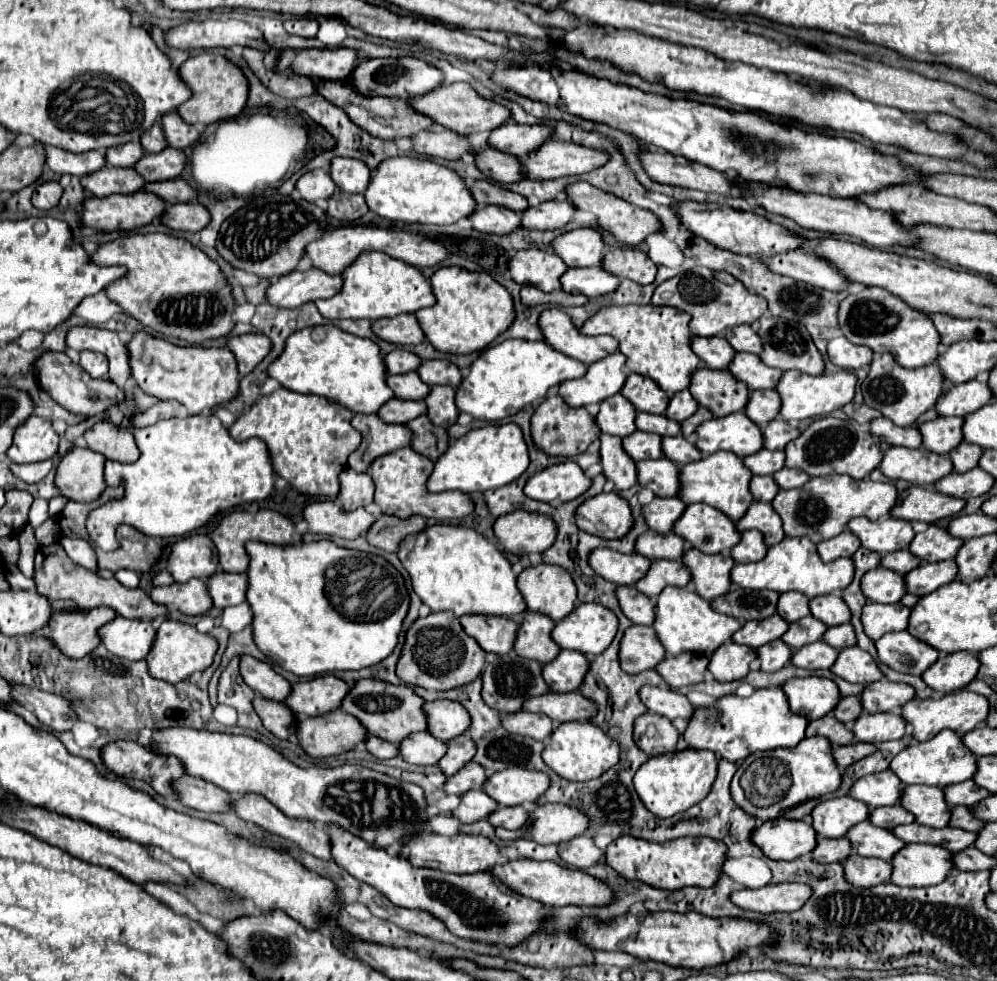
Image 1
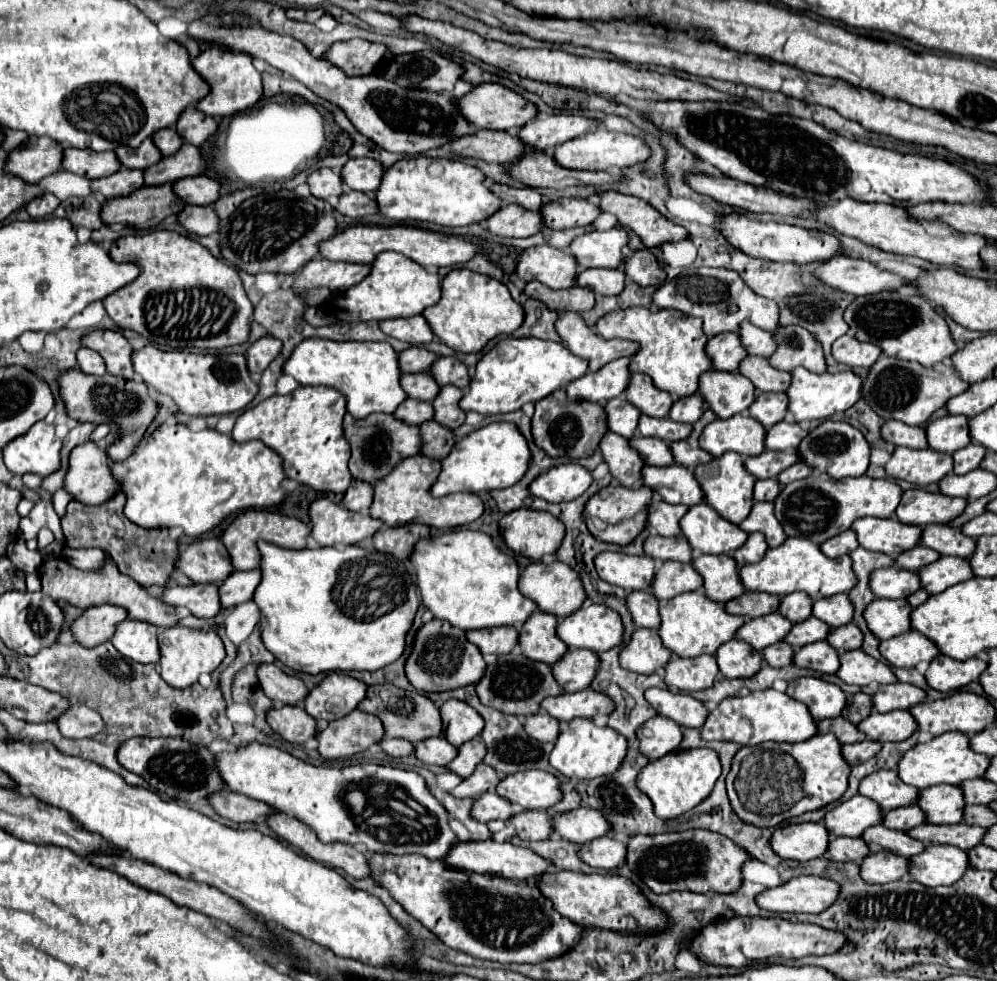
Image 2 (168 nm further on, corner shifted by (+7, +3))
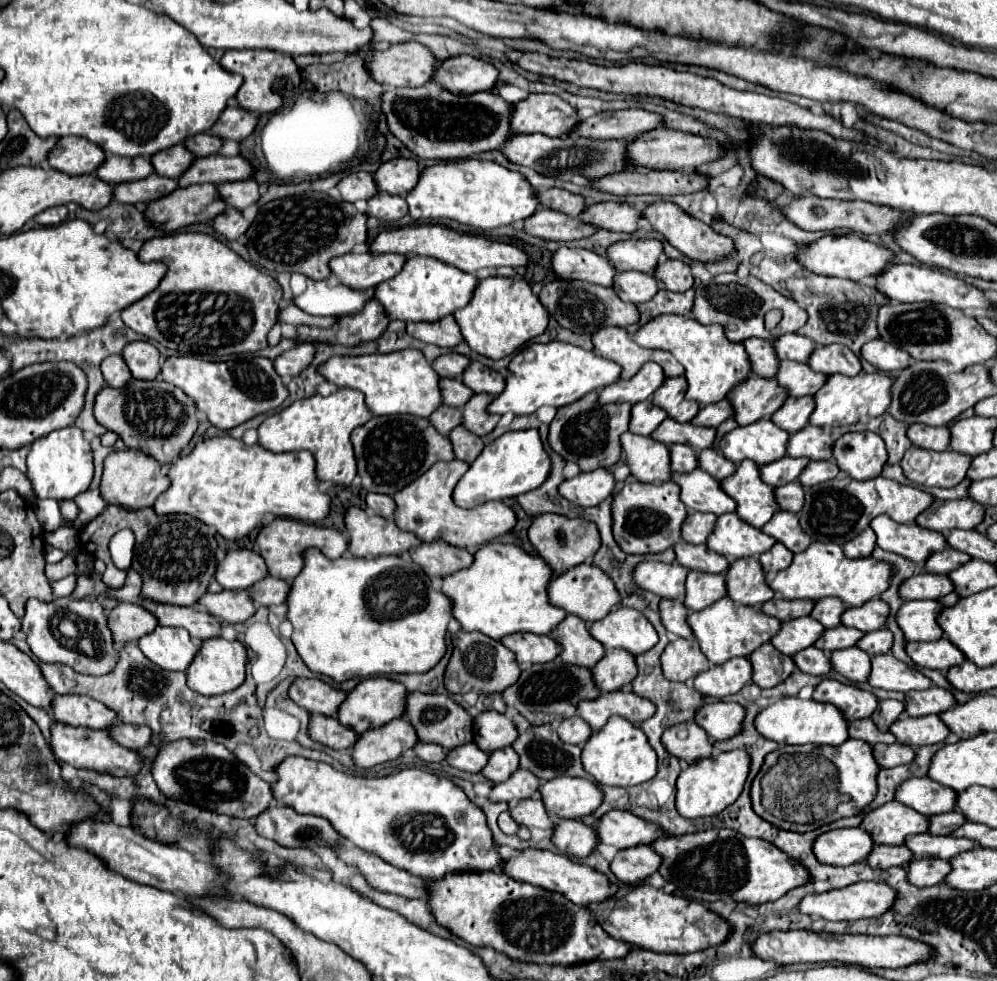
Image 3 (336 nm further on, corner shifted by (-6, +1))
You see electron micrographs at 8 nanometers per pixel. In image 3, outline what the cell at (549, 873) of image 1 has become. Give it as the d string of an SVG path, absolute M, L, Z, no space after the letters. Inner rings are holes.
M647 882L635 886L631 892L621 890L617 892L617 896L597 906L593 904L591 912L595 914L603 930L607 930L607 934L611 934L613 938L625 940L637 948L653 952L665 952L665 954L699 952L715 944L723 944L723 940L731 936L731 926L727 924L727 920L719 918L719 914L711 912L705 904L665 894L663 890L657 890Z

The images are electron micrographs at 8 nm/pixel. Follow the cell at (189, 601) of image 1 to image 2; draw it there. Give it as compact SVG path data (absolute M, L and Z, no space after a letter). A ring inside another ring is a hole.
M218 584L166 586L162 600L170 606L186 606L198 618L212 618L220 612Z

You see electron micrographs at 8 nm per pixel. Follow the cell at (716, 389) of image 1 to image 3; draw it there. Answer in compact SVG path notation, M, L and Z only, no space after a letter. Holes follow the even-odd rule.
M751 376L731 392L729 402L735 408L735 420L747 426L775 414L787 398L789 392L775 378Z

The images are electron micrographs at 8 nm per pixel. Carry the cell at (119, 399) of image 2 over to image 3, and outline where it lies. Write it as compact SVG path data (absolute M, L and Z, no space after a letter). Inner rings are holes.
M131 380L125 388L105 386L95 398L95 418L131 450L145 452L151 446L151 456L167 466L179 458L199 426L195 402L181 388L163 380Z

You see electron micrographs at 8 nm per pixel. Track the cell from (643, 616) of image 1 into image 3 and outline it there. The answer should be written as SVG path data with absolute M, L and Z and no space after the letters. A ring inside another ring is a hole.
M661 600L659 610L661 610L661 620L669 632L689 640L695 638L691 636L691 626L687 624L689 610L679 600Z

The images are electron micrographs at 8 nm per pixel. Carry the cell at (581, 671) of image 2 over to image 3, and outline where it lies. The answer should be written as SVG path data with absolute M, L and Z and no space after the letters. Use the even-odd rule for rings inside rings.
M607 650L605 658L591 670L601 692L617 692L637 676L635 656L625 650Z

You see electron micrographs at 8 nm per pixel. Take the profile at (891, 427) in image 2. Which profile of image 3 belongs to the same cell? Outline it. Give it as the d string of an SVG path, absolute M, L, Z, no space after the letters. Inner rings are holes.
M911 424L907 436L915 446L927 450L949 450L951 444L951 432L947 426L935 428L927 424Z

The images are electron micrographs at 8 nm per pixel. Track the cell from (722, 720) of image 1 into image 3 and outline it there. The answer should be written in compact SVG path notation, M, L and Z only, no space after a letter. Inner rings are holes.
M795 696L777 700L775 704L763 708L755 718L755 726L759 732L763 732L765 738L788 745L804 745L811 742L815 746L839 746L849 738L847 724L849 722L845 720L839 708L817 700L801 700Z

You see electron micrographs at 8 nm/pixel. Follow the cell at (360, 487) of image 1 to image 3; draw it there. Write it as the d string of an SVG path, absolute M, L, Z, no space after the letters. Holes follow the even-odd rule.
M367 494L367 506L383 518L393 518L395 514L395 500L387 494Z

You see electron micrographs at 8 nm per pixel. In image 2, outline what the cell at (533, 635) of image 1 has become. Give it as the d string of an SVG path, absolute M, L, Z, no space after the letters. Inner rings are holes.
M536 610L520 630L518 646L530 660L554 664L566 654L566 644L556 636L556 616Z

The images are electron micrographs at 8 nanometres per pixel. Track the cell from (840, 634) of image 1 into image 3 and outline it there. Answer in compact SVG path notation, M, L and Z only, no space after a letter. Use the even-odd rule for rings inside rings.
M875 630L875 632L867 632L859 644L857 644L861 650L865 650L867 654L875 656L875 654L887 654L891 652L893 648L893 632L889 630Z

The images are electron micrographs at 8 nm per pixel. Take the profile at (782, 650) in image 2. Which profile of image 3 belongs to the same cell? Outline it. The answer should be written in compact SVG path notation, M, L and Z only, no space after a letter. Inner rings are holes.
M805 648L799 654L793 656L799 670L815 676L825 676L831 672L831 660L829 656L819 648Z

